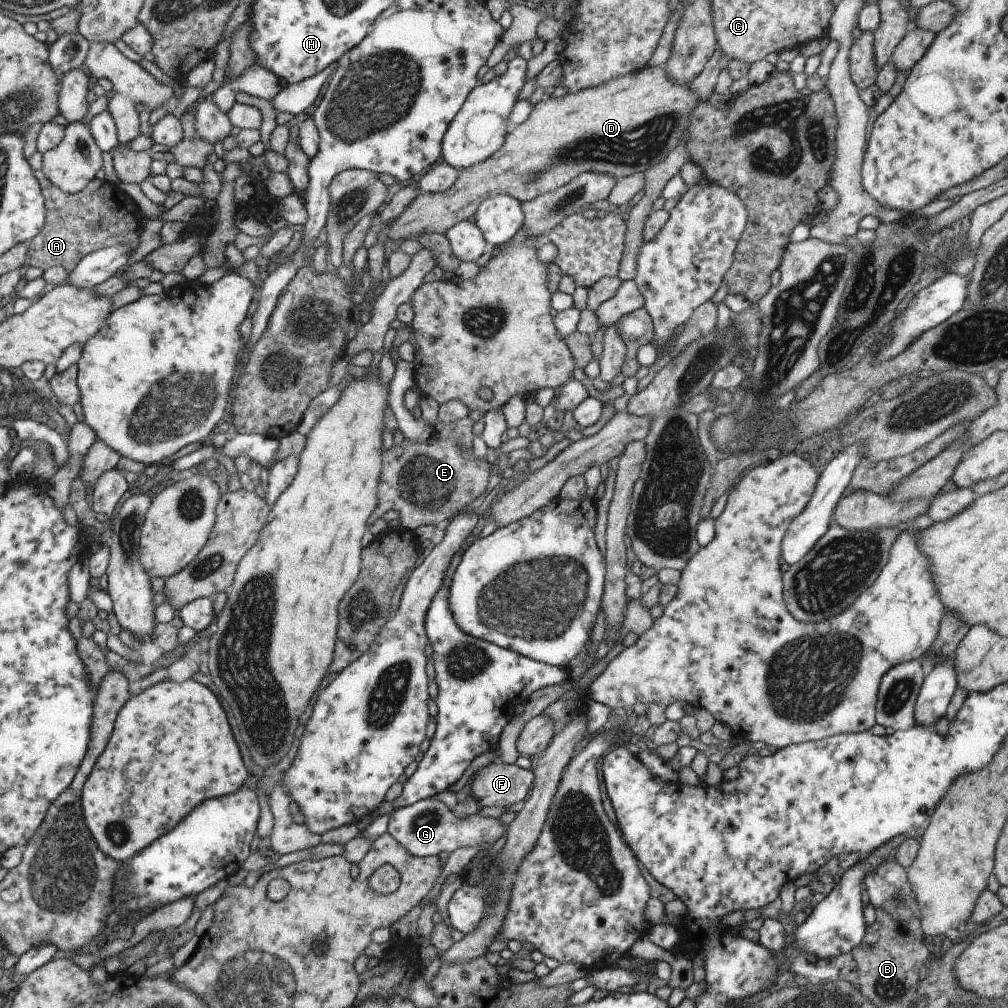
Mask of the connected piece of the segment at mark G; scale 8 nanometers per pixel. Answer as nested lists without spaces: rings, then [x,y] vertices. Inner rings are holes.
[[[434,796],[395,809],[389,816],[386,833],[415,857],[441,856],[461,846],[479,846],[496,841],[508,829],[498,818],[481,818],[479,812],[468,819],[458,819],[452,811]]]

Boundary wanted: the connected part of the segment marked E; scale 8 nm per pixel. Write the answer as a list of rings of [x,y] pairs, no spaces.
[[[434,435],[429,443],[410,443],[402,437],[396,438],[390,450],[382,450],[382,469],[376,488],[377,504],[367,520],[371,526],[377,518],[381,518],[387,510],[397,510],[399,514],[399,528],[412,530],[417,526],[436,525],[447,518],[451,518],[477,498],[487,488],[489,465],[485,461],[477,461],[472,451],[469,454],[461,453],[451,439],[441,440]]]

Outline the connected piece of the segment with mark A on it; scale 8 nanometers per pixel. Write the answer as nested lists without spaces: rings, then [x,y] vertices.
[[[40,169],[34,171],[35,180],[39,183],[40,190],[44,192],[44,223],[41,230],[28,243],[29,264],[39,266],[42,271],[51,267],[63,267],[65,274],[72,271],[72,268],[89,253],[101,250],[111,245],[117,245],[117,242],[135,242],[140,238],[142,232],[141,214],[138,206],[128,197],[119,186],[109,181],[100,181],[97,178],[91,179],[91,184],[81,189],[78,193],[67,195],[56,186],[53,186]]]

